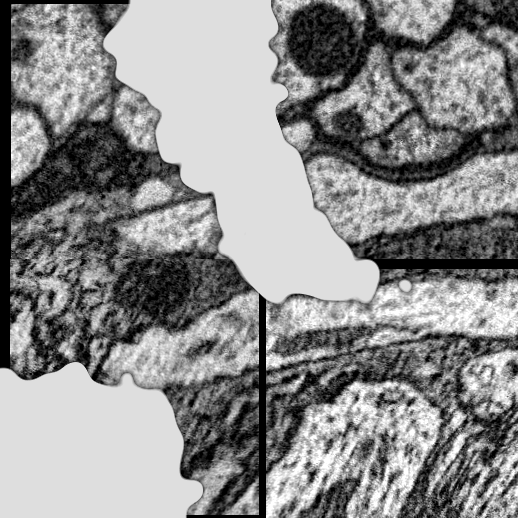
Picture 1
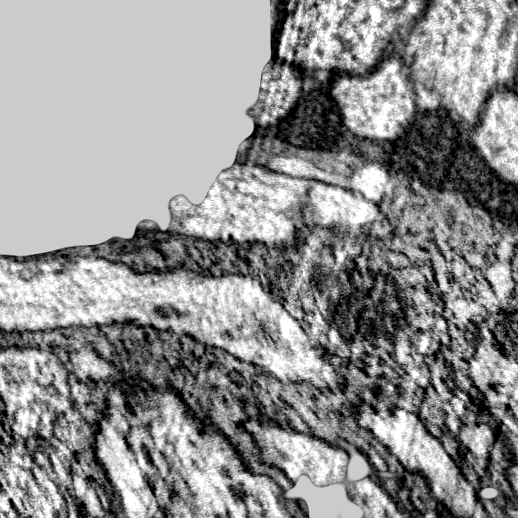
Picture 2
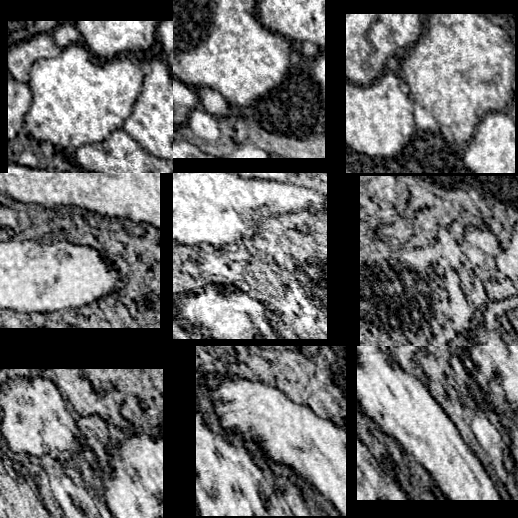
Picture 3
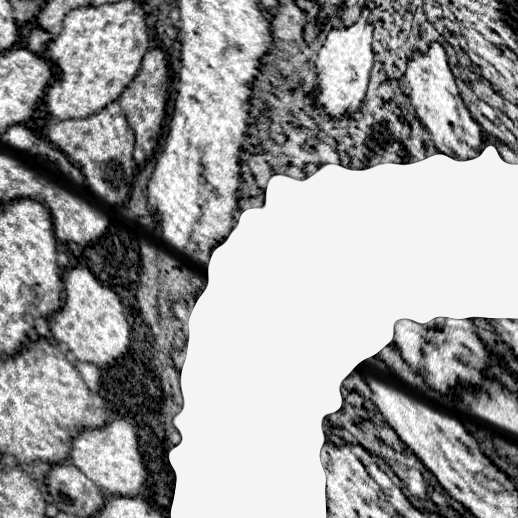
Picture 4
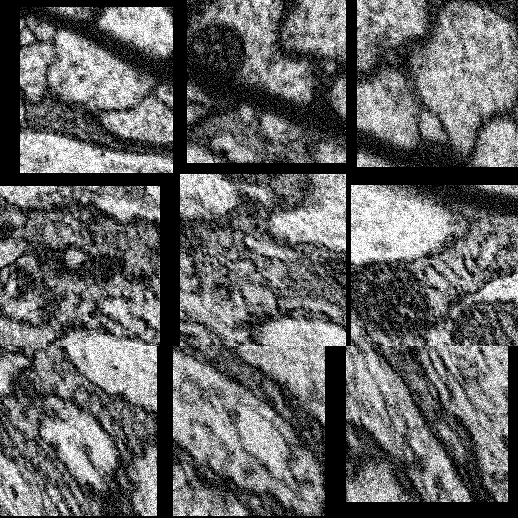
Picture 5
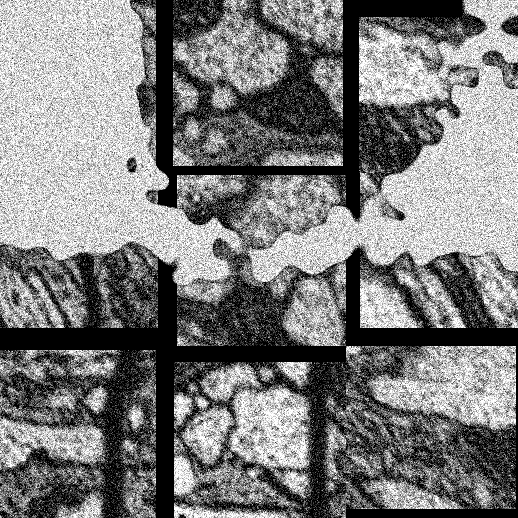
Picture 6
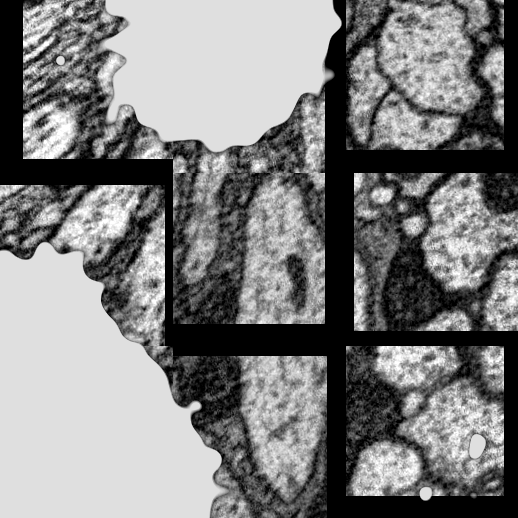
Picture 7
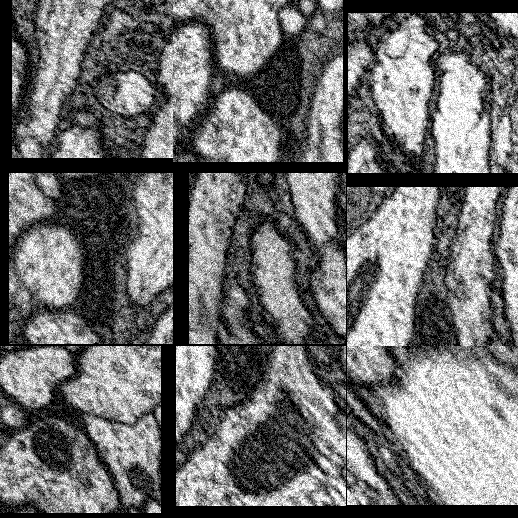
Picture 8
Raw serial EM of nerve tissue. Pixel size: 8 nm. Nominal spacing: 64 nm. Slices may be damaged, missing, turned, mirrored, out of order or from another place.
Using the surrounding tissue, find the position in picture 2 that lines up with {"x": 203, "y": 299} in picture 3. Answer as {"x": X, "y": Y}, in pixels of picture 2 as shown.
{"x": 223, "y": 302}

